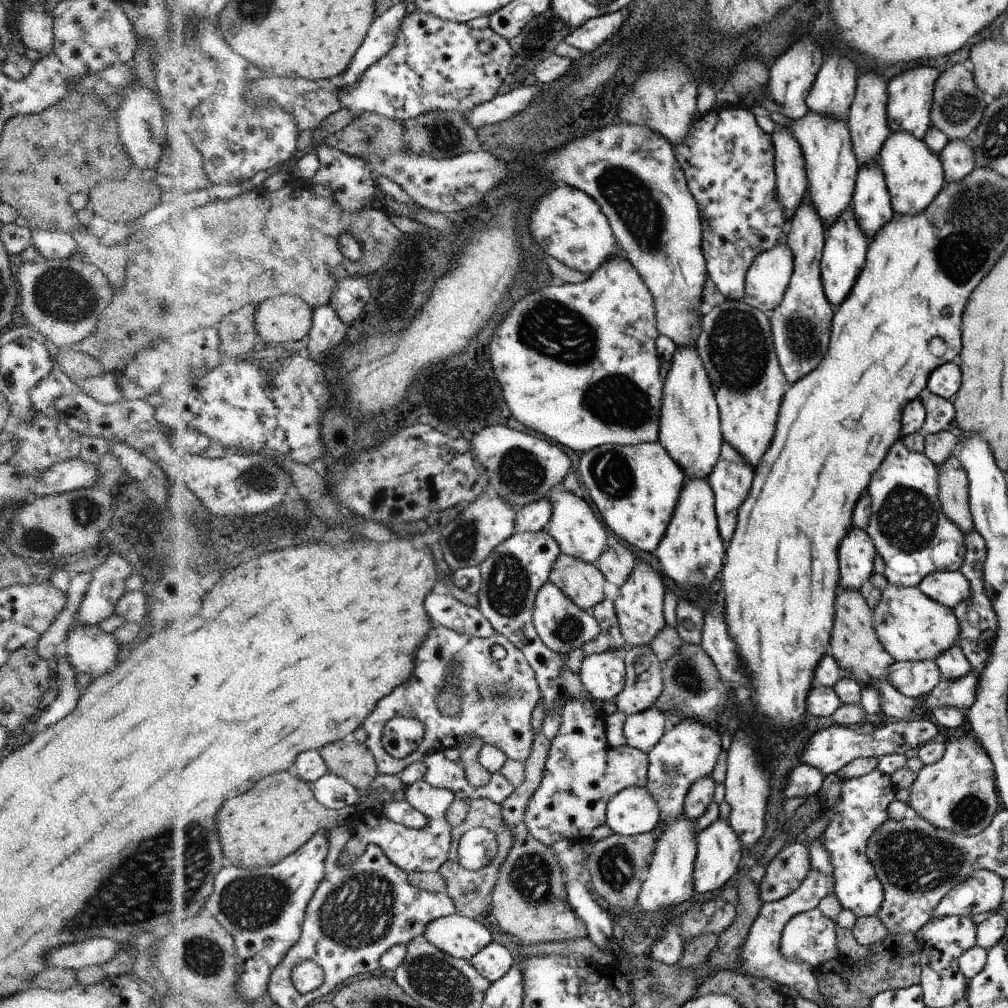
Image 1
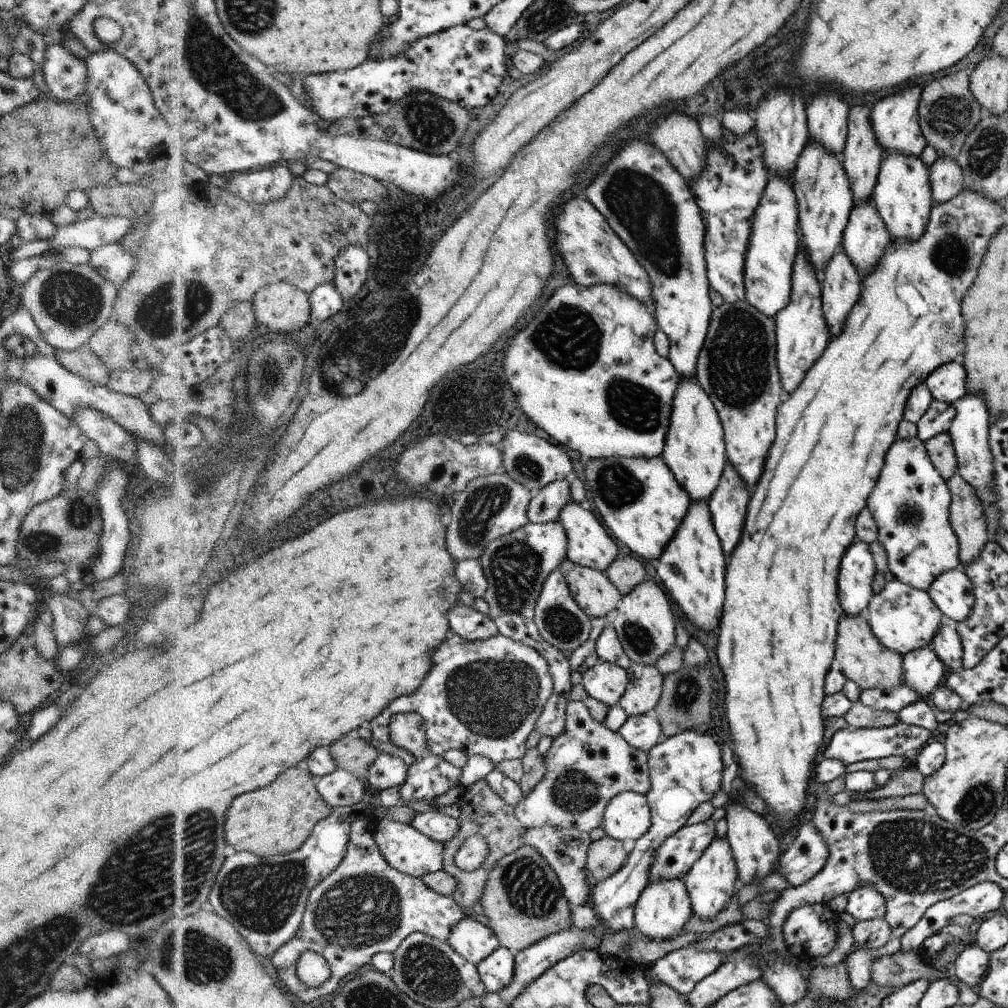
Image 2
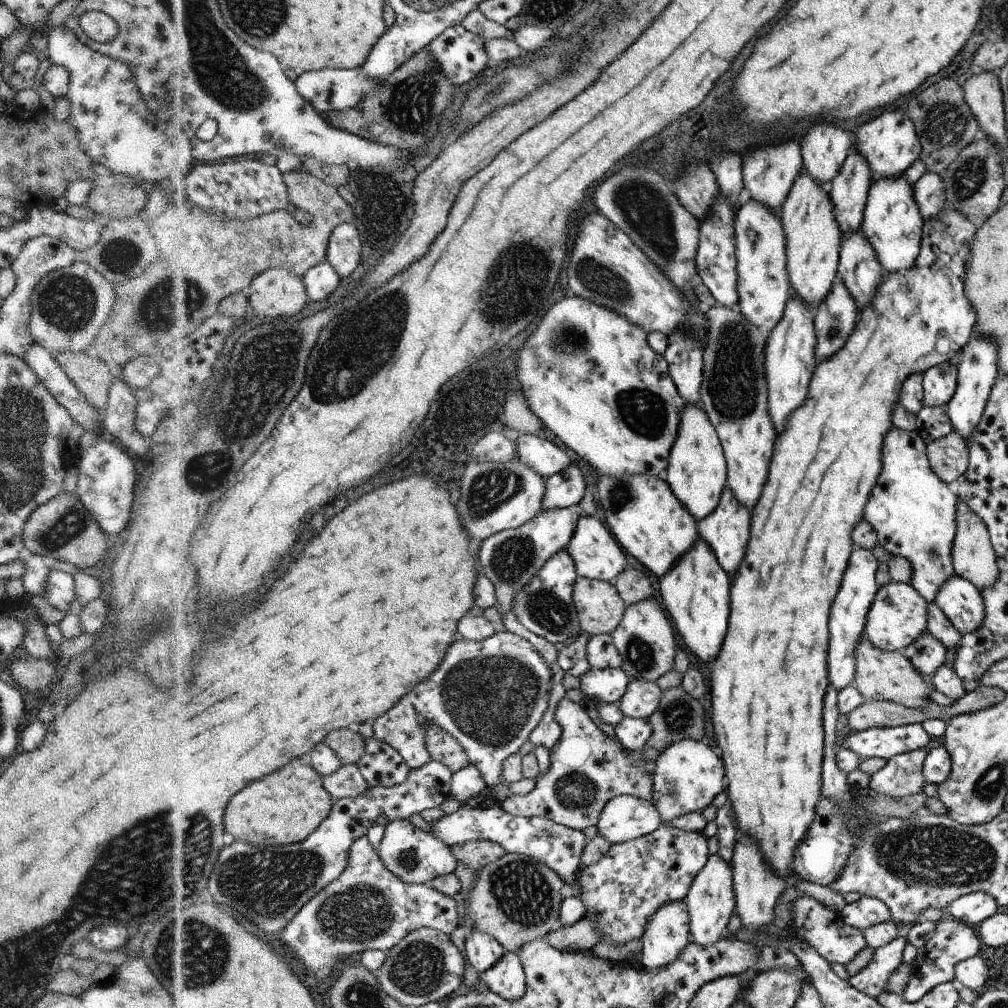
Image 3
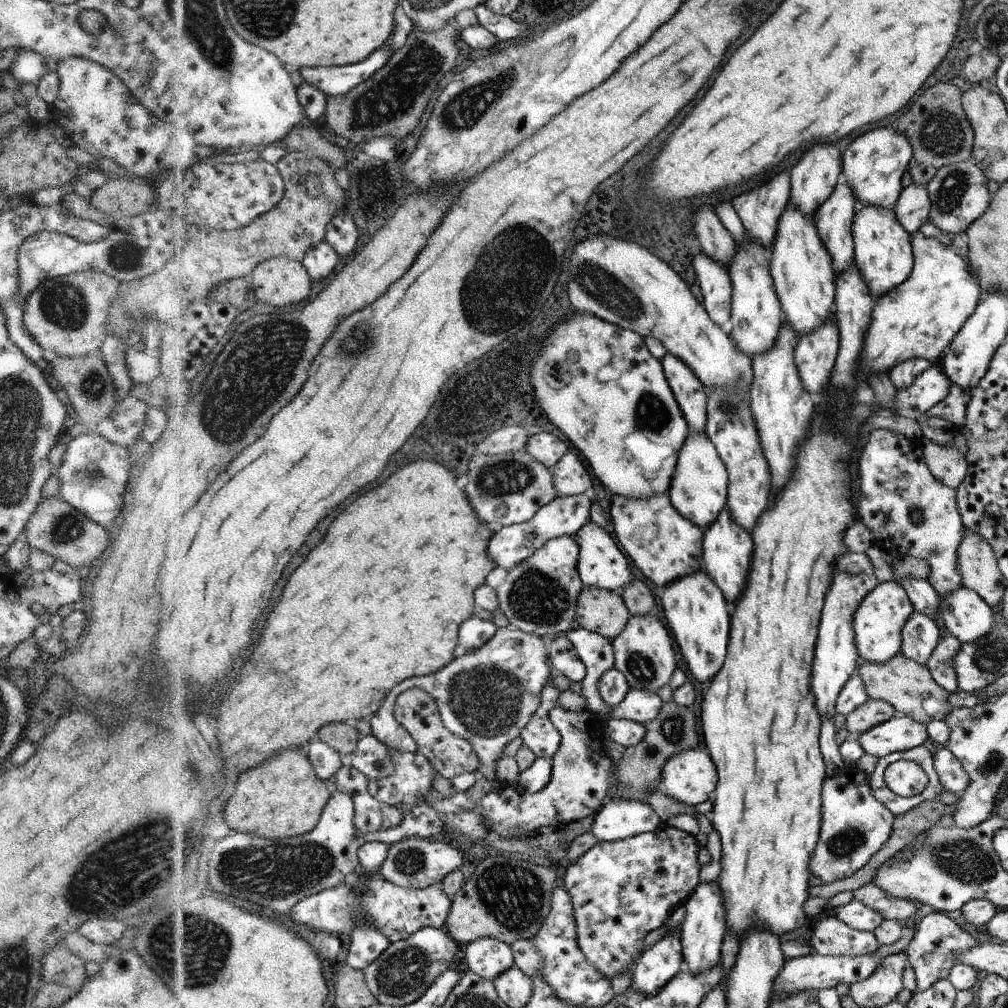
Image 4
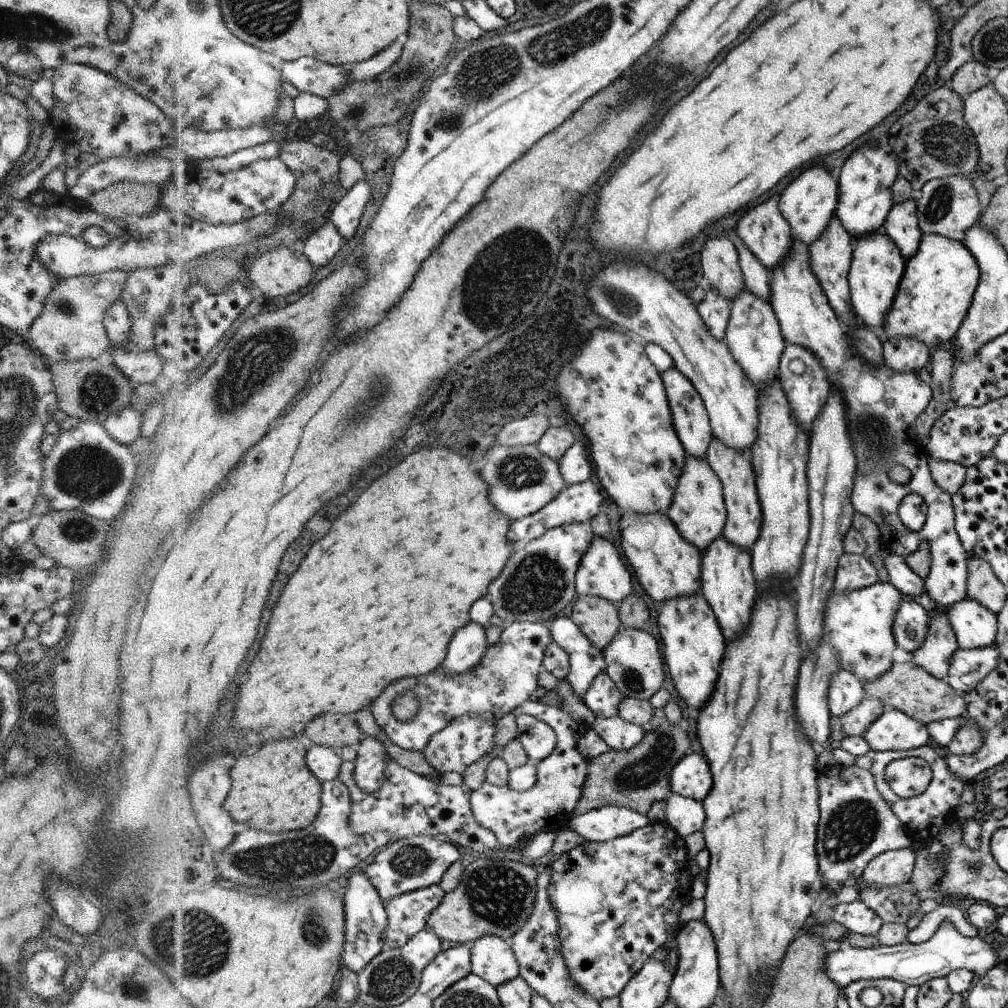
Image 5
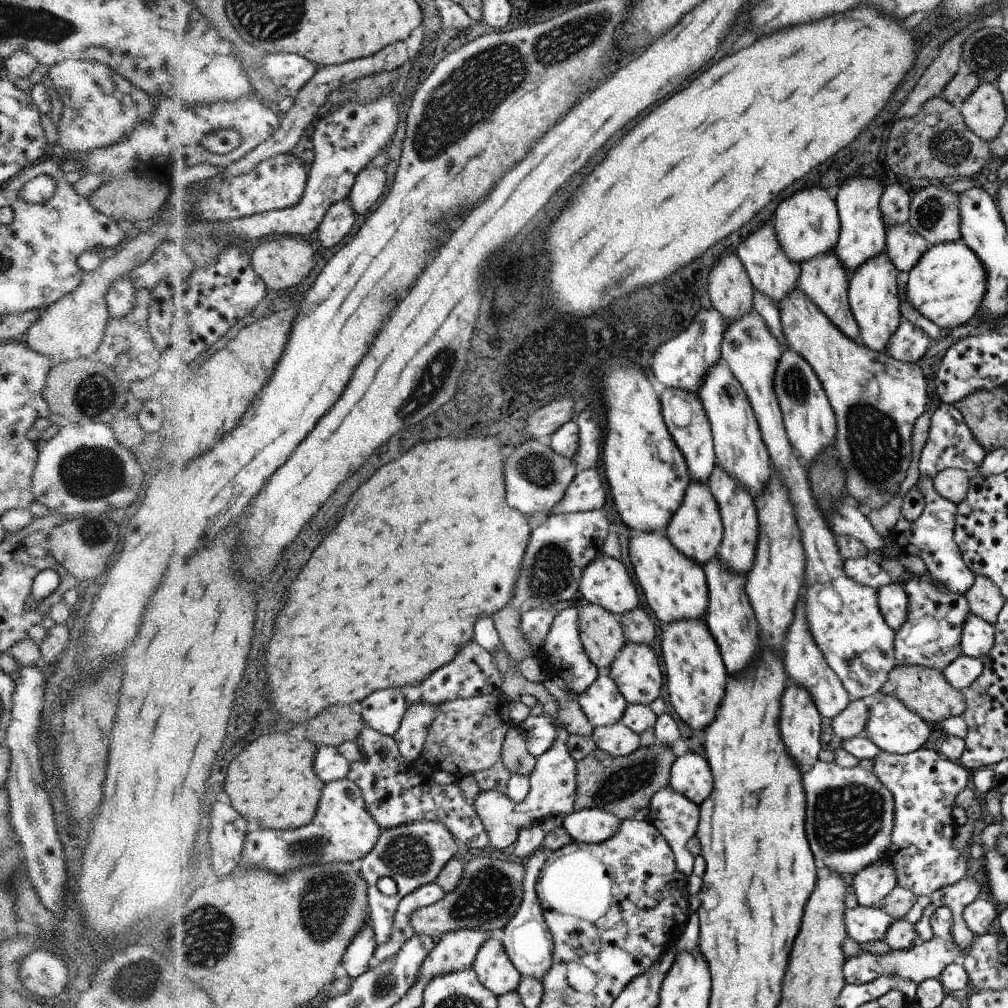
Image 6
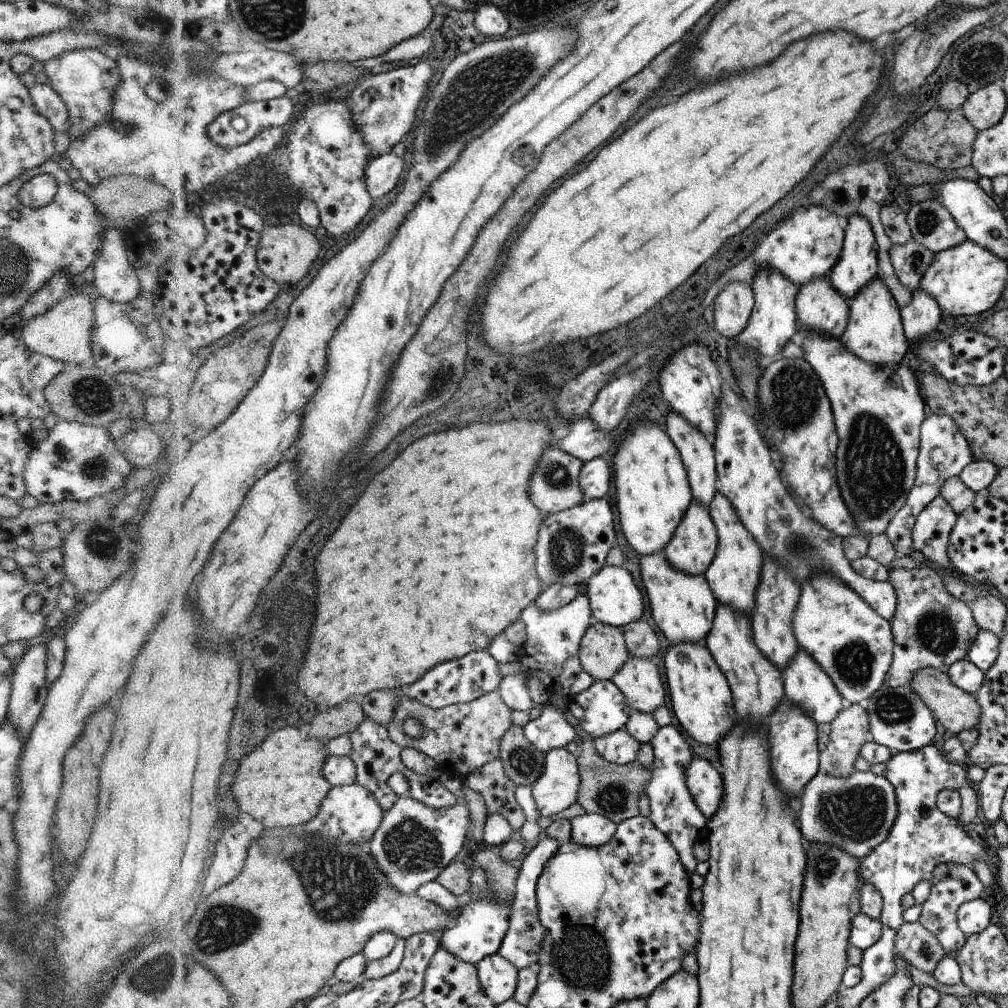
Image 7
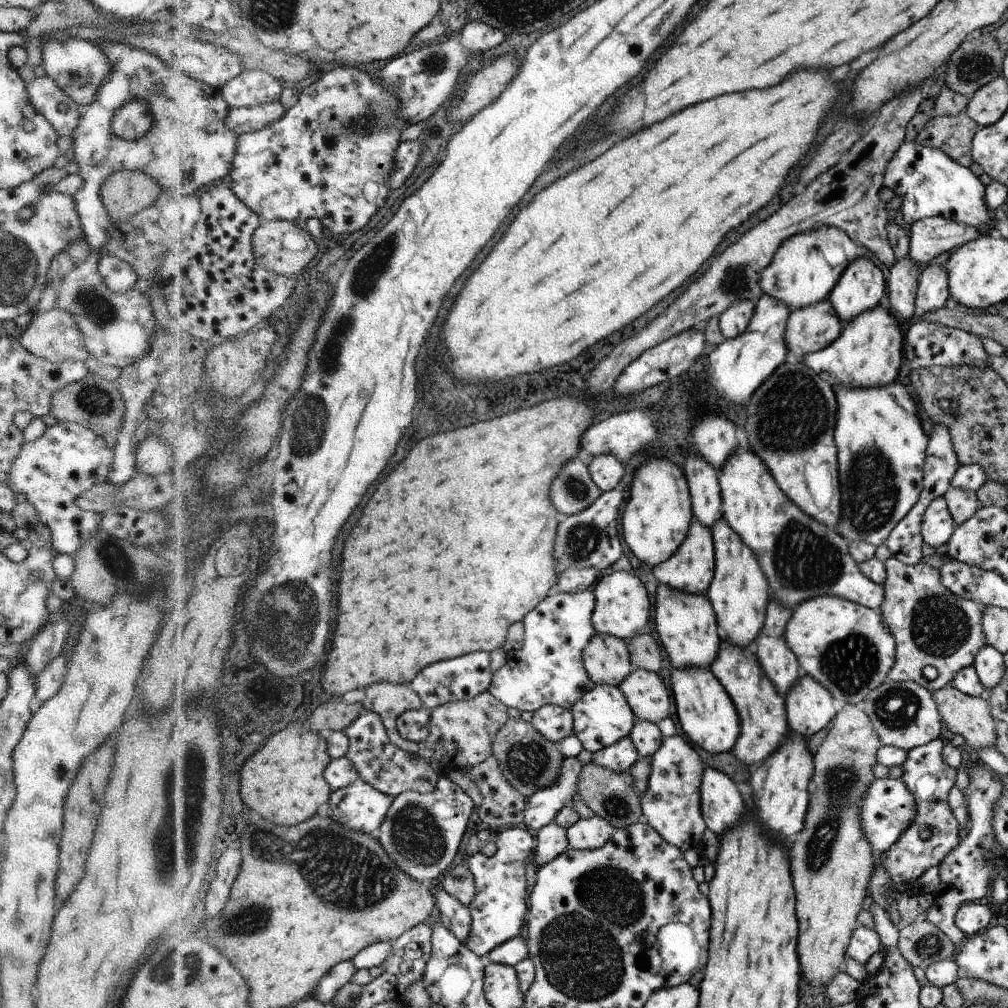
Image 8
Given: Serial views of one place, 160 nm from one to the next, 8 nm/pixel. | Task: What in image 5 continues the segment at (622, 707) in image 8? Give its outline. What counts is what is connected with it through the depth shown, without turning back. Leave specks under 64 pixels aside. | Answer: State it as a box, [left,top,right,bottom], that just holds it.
[582,672,624,718]

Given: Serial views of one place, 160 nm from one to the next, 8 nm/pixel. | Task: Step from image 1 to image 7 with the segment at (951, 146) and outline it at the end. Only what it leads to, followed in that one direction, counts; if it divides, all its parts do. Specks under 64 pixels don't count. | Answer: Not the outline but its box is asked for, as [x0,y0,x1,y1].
[889,238,934,292]

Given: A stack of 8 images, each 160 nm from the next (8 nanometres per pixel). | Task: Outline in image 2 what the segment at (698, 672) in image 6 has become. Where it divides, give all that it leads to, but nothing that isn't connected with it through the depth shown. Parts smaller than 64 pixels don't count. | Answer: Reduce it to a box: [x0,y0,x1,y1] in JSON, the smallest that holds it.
[654,501,726,631]

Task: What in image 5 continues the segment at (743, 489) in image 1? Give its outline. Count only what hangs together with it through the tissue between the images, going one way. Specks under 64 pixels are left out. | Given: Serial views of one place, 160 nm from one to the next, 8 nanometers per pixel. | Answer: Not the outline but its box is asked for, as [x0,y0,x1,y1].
[700,535,758,640]

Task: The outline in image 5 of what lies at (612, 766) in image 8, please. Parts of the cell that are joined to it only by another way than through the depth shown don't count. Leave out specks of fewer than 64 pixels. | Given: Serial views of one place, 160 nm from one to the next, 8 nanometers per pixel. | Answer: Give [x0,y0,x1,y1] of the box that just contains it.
[592,717,644,751]

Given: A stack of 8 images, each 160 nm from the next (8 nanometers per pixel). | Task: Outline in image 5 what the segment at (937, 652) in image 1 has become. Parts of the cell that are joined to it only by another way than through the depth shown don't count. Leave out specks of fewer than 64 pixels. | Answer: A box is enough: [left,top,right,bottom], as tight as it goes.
[822,582,903,688]

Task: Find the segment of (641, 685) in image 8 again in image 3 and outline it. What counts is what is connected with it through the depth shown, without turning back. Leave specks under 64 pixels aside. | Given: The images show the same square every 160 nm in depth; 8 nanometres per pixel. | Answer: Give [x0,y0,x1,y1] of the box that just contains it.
[612,597,677,682]

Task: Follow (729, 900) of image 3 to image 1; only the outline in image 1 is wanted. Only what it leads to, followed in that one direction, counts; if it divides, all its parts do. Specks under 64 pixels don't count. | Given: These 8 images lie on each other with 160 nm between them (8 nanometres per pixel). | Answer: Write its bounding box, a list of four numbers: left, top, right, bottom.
[693,816,741,894]

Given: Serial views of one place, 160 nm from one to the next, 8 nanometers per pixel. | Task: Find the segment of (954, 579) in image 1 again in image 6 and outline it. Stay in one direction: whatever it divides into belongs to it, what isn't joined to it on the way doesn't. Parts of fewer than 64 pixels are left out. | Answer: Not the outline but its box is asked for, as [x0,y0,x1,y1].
[961,612,996,660]

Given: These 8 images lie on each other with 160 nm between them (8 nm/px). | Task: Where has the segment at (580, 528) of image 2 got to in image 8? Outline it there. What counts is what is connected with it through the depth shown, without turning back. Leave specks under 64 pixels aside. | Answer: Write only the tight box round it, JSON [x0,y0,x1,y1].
[592,570,652,642]

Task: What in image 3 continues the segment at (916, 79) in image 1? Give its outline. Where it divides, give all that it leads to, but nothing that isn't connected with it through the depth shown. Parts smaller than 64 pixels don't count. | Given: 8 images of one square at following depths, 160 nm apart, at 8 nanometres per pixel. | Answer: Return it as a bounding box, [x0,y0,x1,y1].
[854,108,922,181]

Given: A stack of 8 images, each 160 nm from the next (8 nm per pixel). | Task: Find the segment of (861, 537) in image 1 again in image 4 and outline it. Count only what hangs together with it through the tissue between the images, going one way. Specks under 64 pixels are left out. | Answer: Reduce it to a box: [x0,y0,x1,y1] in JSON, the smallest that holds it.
[812,551,877,718]

